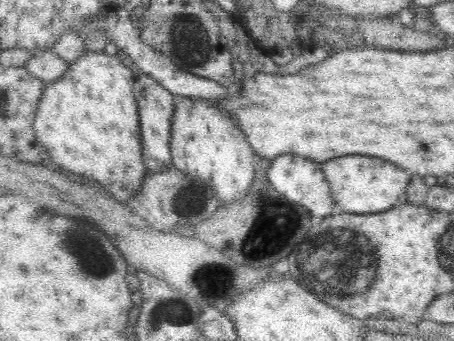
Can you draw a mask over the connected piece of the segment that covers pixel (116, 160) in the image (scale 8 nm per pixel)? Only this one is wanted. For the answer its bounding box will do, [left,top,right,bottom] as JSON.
[33,52,147,203]

